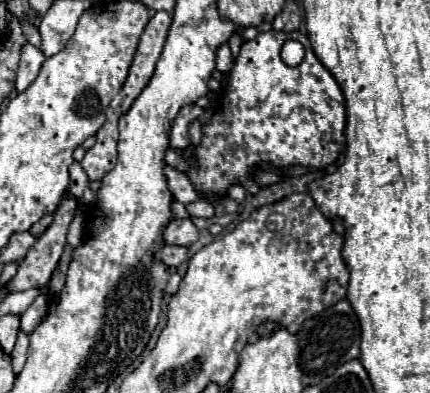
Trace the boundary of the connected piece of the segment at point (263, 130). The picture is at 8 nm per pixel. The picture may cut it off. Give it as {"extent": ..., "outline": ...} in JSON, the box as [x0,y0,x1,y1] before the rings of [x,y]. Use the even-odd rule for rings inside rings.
{"extent":[184,32,346,194],"outline":[[[260,32],[254,40],[242,44],[238,58],[234,60],[234,68],[229,73],[227,93],[223,99],[221,110],[212,116],[212,122],[202,128],[204,138],[198,148],[188,148],[184,158],[196,154],[196,162],[190,162],[188,178],[192,180],[194,188],[200,194],[218,192],[226,194],[228,186],[240,182],[246,192],[256,194],[260,186],[250,178],[254,166],[264,170],[278,172],[282,166],[310,166],[312,170],[322,170],[336,162],[336,158],[345,150],[346,138],[346,110],[344,110],[344,94],[334,82],[332,74],[318,62],[316,54],[312,52],[310,40],[306,34],[300,32]],[[286,40],[298,40],[304,46],[304,60],[298,66],[288,66],[280,58],[280,50]]]}

